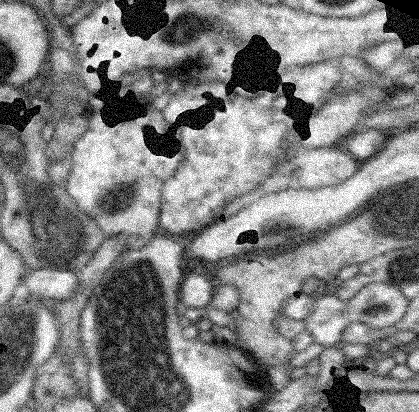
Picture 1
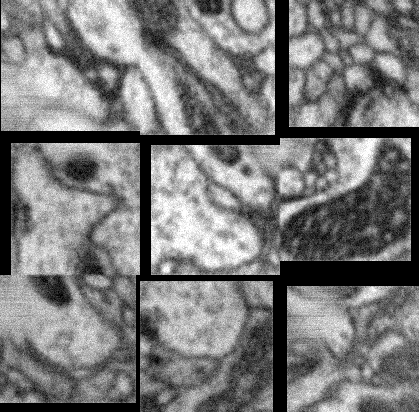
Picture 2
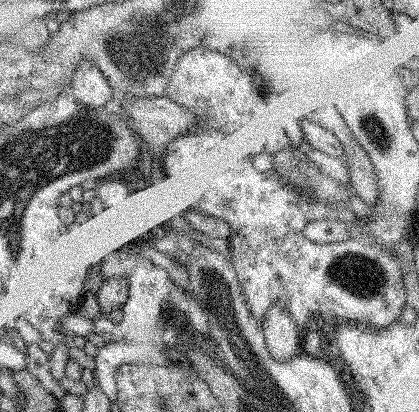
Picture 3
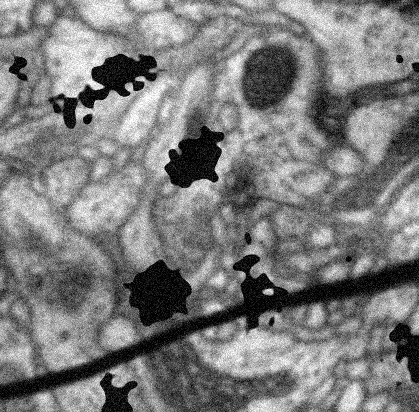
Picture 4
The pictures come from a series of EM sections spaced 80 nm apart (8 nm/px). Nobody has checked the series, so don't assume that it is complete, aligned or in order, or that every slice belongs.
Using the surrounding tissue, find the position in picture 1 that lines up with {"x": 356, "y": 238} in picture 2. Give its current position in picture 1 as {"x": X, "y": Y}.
{"x": 121, "y": 342}

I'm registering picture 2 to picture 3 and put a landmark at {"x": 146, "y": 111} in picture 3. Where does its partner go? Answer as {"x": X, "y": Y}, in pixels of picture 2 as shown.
{"x": 263, "y": 291}

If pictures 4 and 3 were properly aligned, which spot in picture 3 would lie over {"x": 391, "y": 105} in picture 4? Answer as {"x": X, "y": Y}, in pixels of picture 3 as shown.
{"x": 338, "y": 399}

